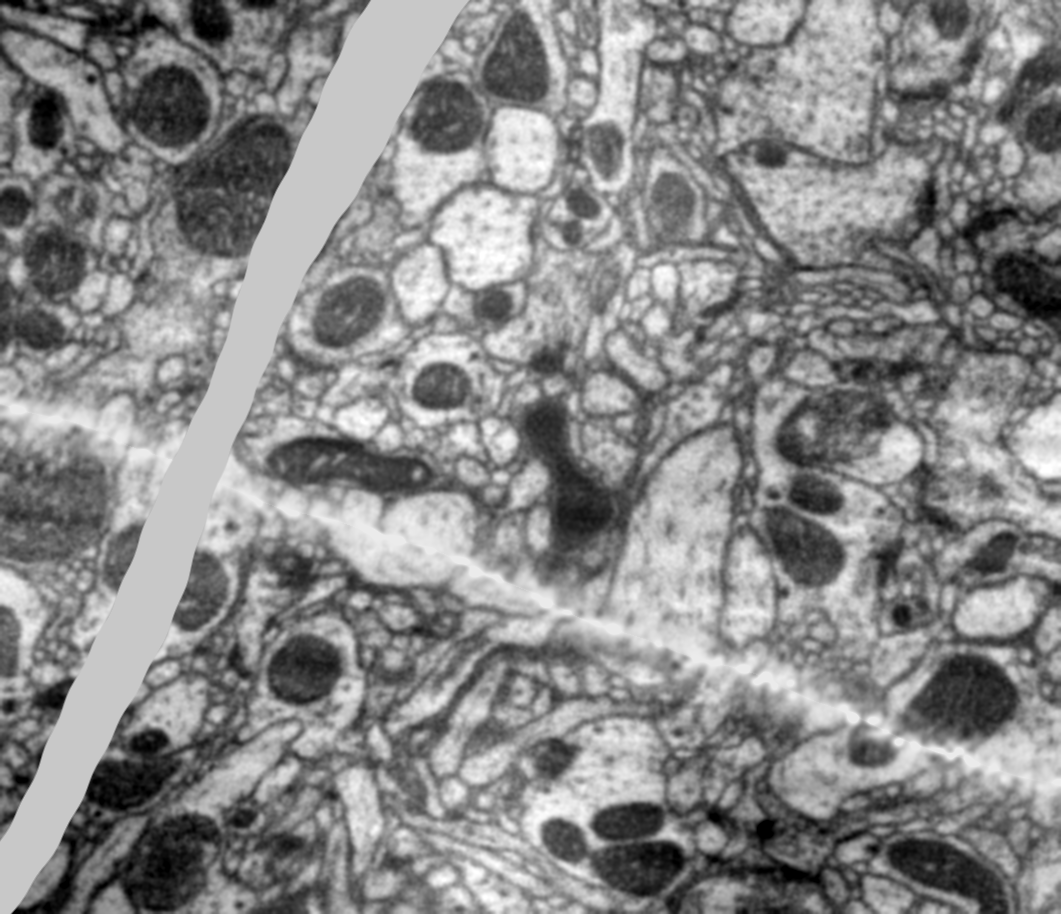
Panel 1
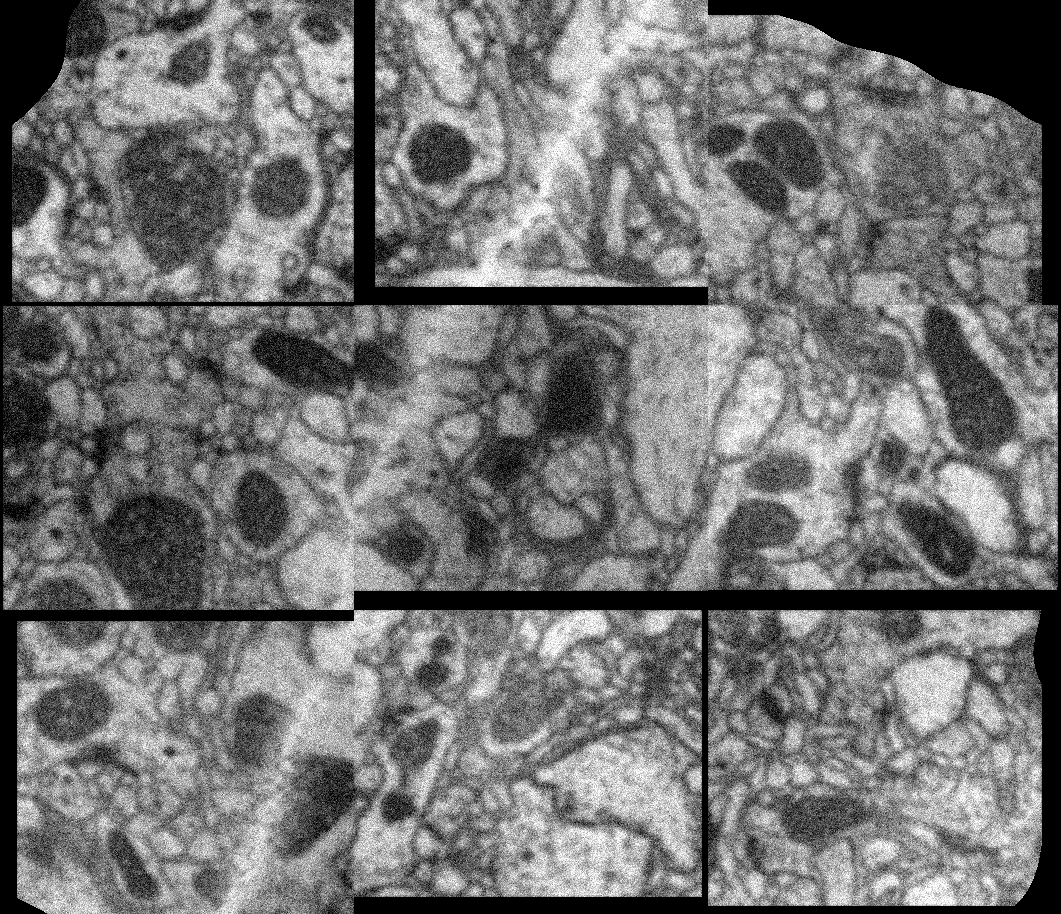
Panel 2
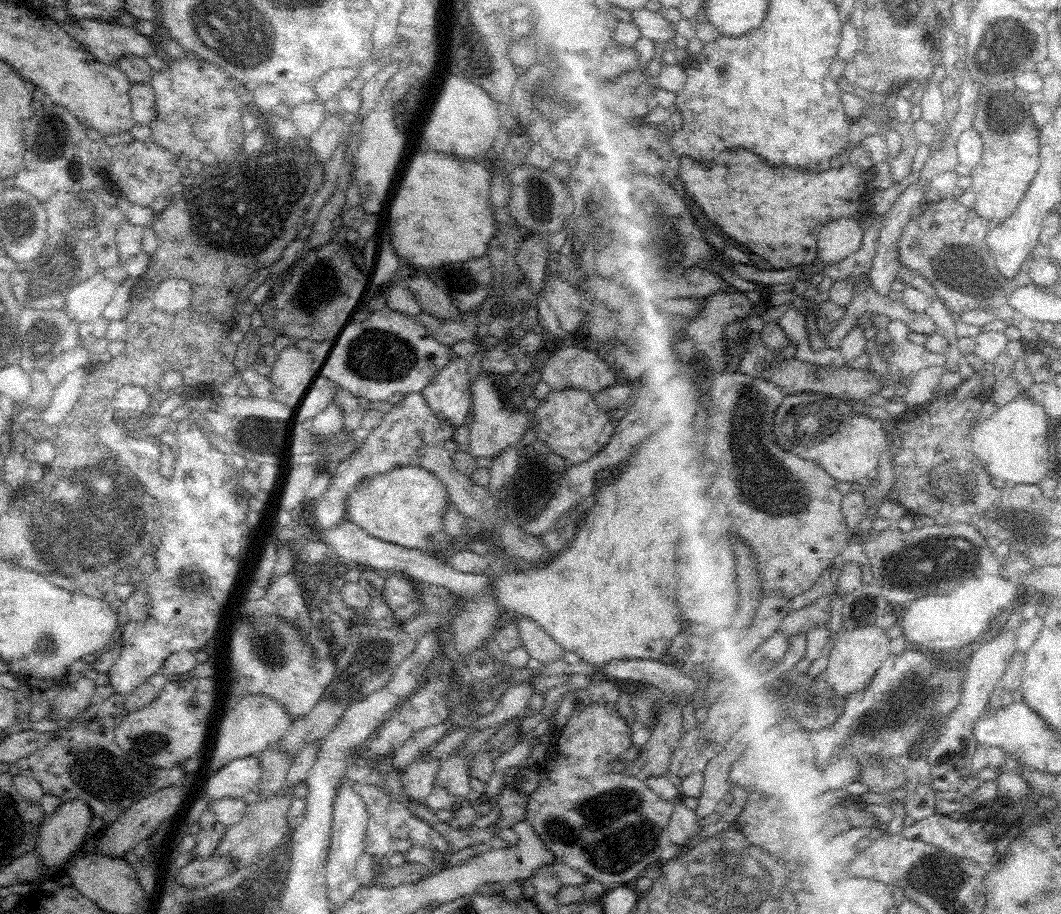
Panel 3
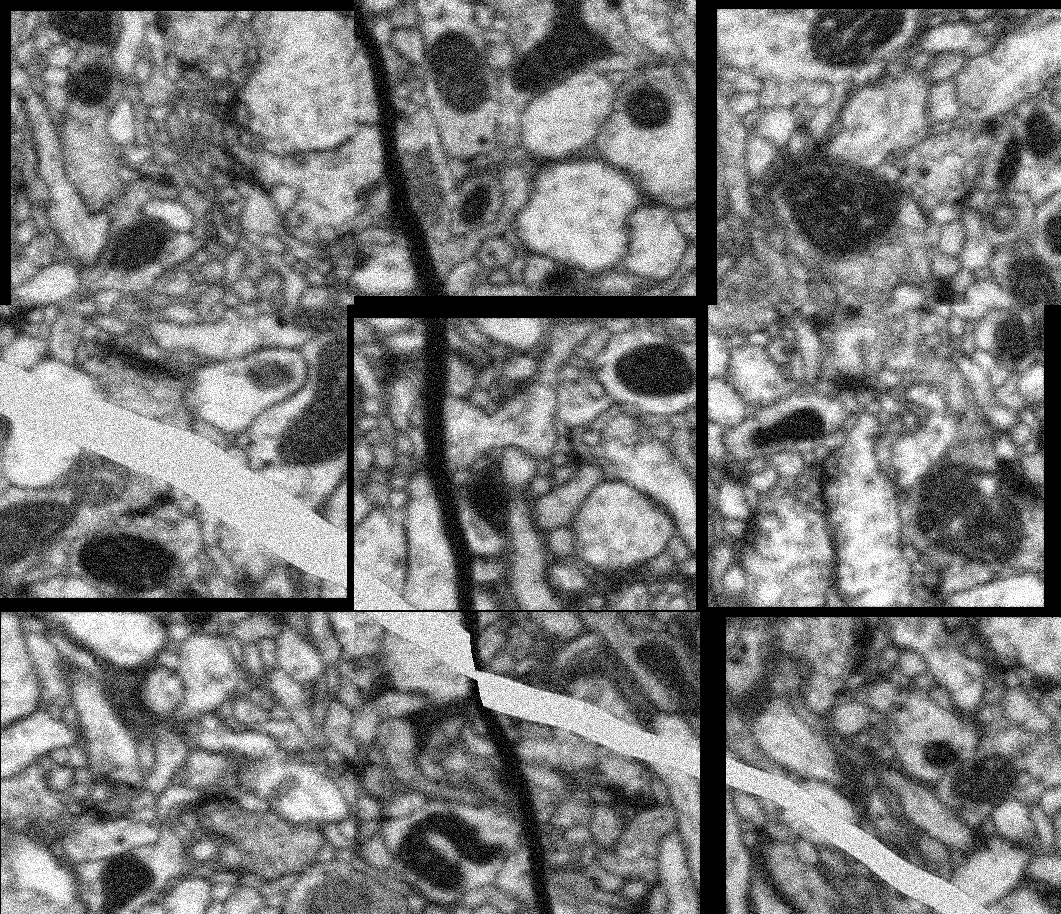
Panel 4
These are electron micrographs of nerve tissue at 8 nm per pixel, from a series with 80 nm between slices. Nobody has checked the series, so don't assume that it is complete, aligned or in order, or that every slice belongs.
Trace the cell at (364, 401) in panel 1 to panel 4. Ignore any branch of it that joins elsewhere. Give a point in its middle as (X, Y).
(716, 399)

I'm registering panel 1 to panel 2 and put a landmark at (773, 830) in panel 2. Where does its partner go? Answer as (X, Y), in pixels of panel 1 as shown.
(982, 250)

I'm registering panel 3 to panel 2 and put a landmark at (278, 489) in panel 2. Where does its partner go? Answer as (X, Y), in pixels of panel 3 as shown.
(323, 313)

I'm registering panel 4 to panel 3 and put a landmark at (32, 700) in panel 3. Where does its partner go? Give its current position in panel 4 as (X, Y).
(1055, 703)

